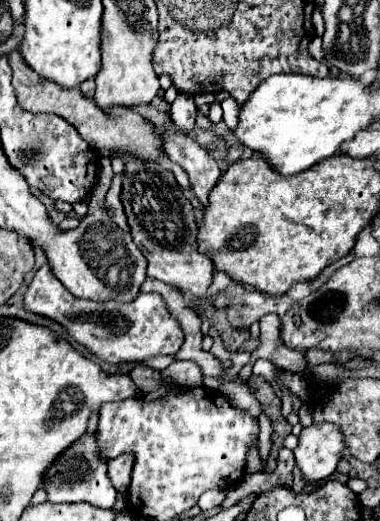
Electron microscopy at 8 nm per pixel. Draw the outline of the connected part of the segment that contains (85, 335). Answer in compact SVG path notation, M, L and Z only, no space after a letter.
M43 265L35 273L25 293L25 307L61 323L75 337L75 341L83 343L93 355L109 363L145 361L155 355L175 355L183 345L183 331L179 323L169 315L165 301L159 293L139 293L139 297L127 305L119 305L115 301L83 301L73 297L59 283L59 279L51 273L49 265Z

